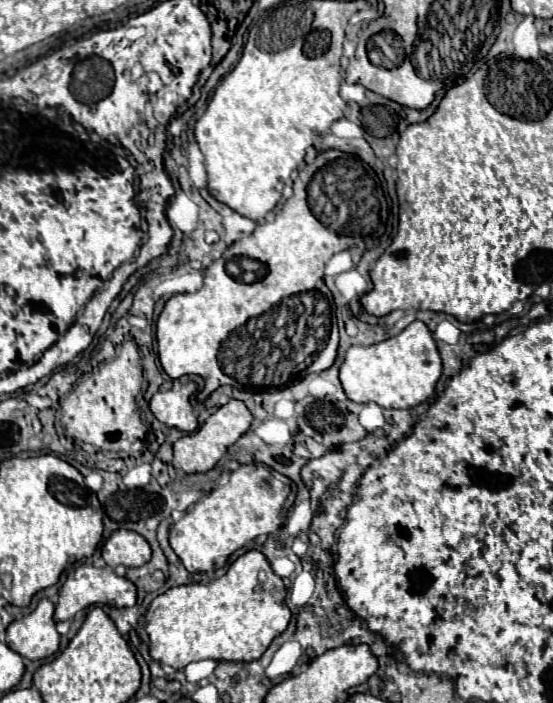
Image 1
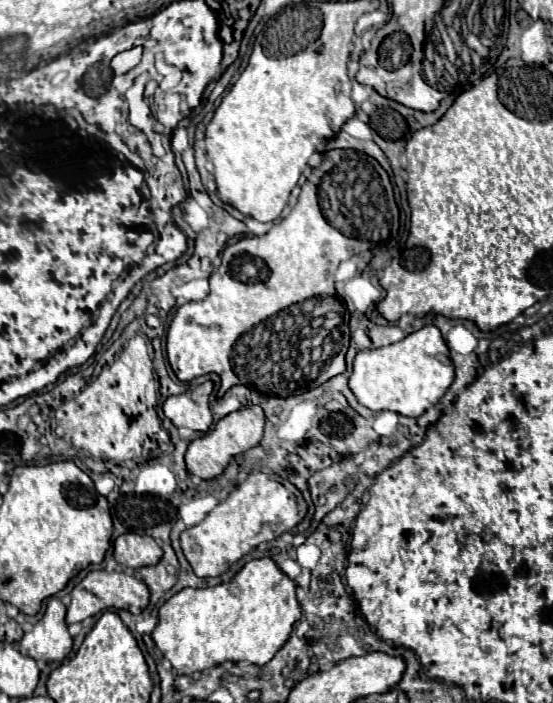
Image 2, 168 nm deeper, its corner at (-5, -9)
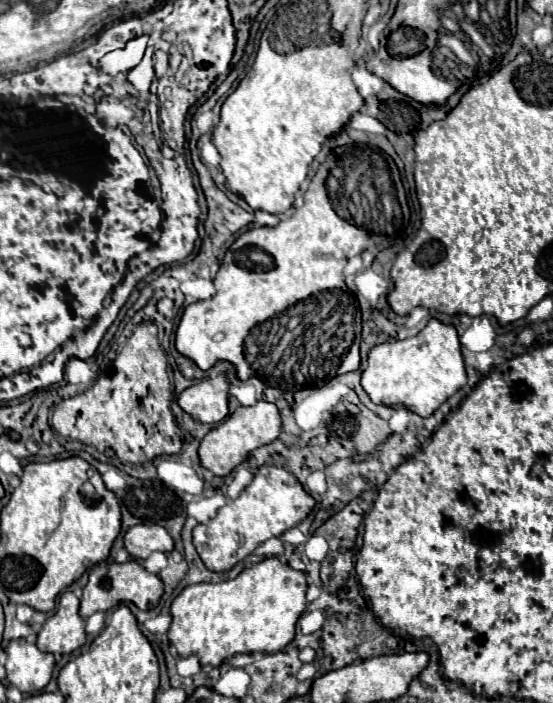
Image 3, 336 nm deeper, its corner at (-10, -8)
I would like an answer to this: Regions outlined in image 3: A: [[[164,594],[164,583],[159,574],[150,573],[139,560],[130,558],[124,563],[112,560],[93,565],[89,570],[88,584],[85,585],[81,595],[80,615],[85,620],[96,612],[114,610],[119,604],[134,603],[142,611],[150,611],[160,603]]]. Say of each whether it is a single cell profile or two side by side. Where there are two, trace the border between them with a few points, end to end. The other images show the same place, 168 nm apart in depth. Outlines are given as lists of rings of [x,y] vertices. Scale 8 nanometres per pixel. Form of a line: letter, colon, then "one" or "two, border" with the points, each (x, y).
A: one

